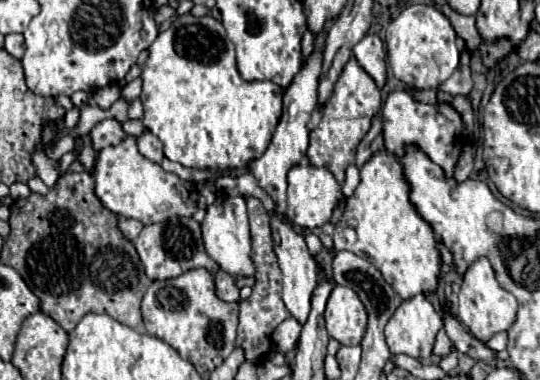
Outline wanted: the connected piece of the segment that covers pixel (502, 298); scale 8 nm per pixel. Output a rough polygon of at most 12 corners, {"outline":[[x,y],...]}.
{"outline":[[489,260],[473,262],[459,290],[461,324],[481,342],[515,322],[517,300]]}

